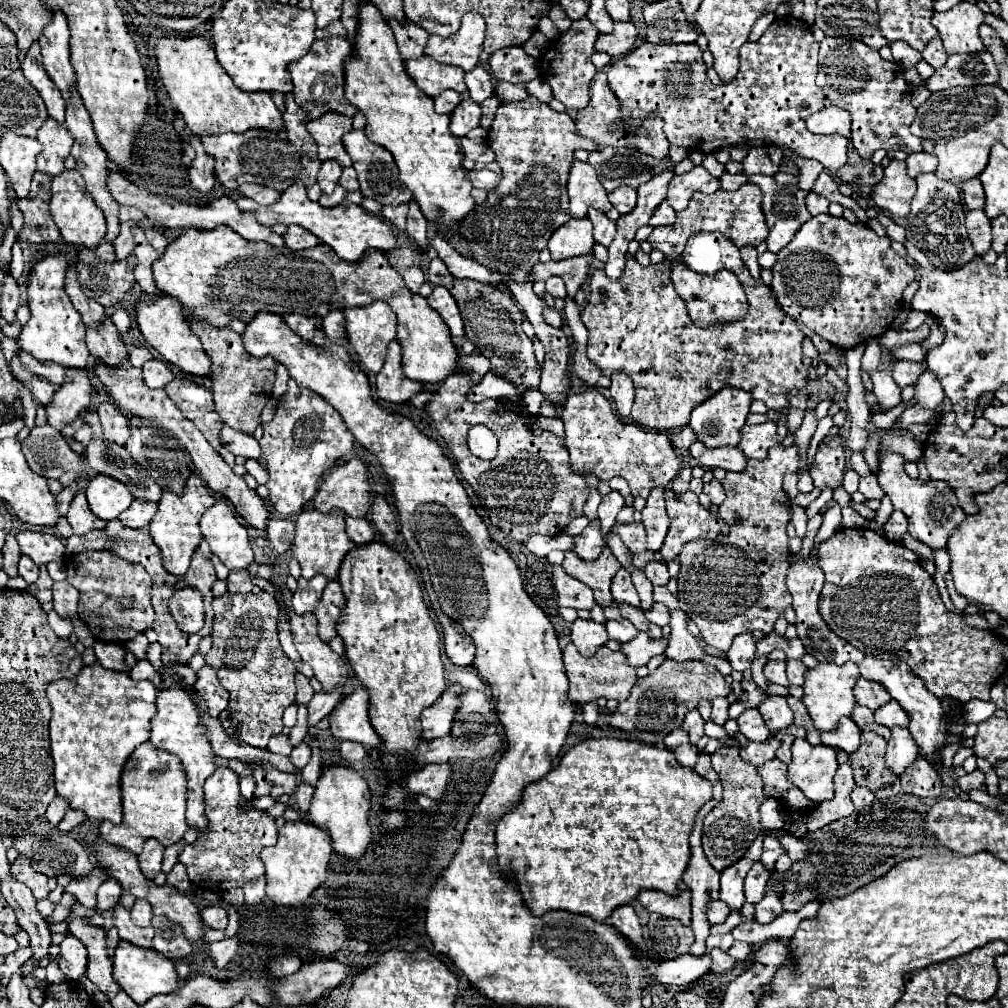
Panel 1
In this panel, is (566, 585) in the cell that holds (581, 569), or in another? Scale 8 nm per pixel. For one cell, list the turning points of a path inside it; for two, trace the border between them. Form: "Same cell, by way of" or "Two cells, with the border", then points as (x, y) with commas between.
Two cells, with the border (562, 566), (567, 574), (584, 582), (593, 590), (596, 604)

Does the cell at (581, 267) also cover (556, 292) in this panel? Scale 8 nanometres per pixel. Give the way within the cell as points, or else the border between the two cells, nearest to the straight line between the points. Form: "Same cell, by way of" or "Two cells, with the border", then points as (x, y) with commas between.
Two cells, with the border (545, 283), (549, 278), (552, 278), (553, 276), (559, 276), (559, 278), (562, 278), (563, 282), (565, 283), (568, 295)

